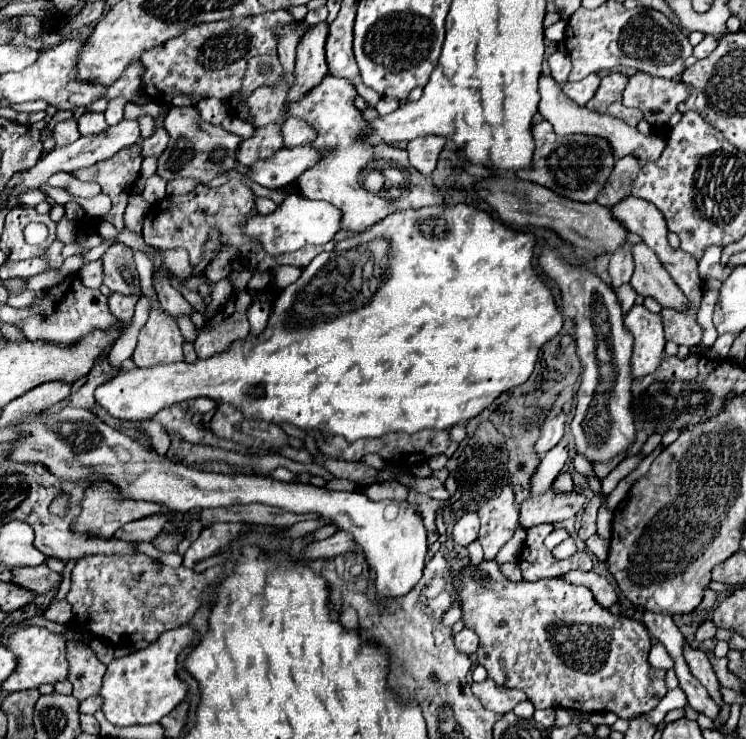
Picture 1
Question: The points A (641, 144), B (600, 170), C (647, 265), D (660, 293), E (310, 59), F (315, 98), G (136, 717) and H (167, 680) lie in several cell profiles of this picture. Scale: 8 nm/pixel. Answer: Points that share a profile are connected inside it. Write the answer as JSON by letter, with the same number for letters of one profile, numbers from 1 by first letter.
{"A":1,"B":2,"C":3,"D":3,"E":4,"F":5,"G":6,"H":6}

